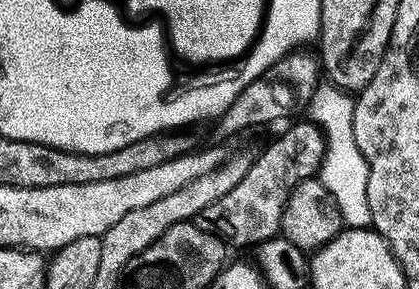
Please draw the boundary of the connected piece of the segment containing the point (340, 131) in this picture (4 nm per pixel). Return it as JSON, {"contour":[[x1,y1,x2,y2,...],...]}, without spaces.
{"contour":[[332,84,320,85,310,103,309,116,325,133,326,150,319,180,335,196,341,215,350,229,368,229,371,225,370,201,367,200,367,180,370,178,366,158,355,144,353,109,356,101]]}

